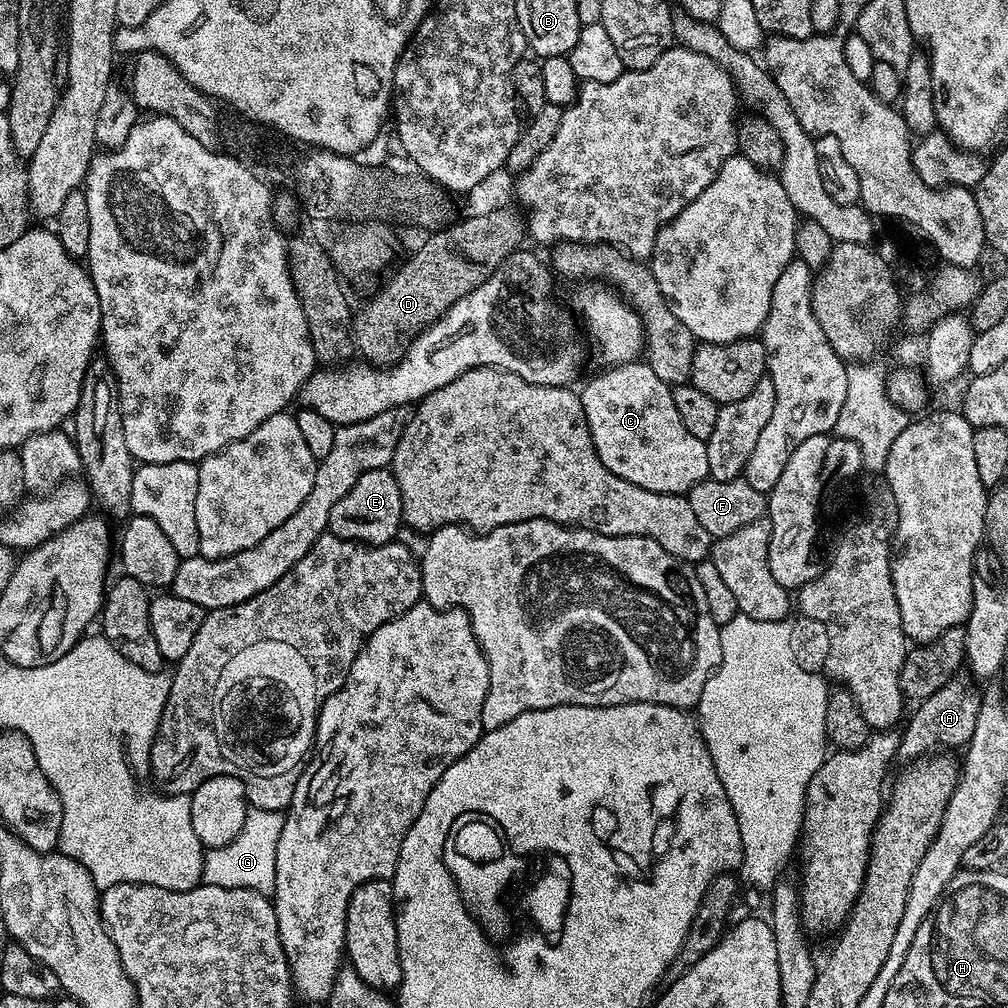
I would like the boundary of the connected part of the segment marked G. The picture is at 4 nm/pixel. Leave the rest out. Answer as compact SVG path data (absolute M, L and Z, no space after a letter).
M261 808L249 810L242 828L229 844L204 852L203 883L223 888L249 888L271 897L276 890L276 855L278 838L282 838L284 817L284 812Z

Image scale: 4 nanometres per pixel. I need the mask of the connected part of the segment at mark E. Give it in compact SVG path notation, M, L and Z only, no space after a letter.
M388 468L370 470L350 486L342 498L338 498L334 510L330 510L328 532L343 540L352 540L355 544L390 544L397 539L396 531L402 528L402 498L398 482Z

